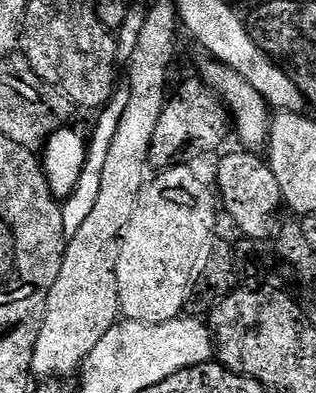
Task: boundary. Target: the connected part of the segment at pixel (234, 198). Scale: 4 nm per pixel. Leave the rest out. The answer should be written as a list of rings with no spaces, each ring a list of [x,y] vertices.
[[[237,150],[231,156],[226,156],[218,164],[218,192],[220,204],[226,207],[228,215],[234,219],[234,224],[246,235],[250,242],[266,240],[275,231],[274,211],[283,207],[284,201],[280,182],[276,182],[276,174],[272,174],[269,163],[260,160],[253,151]]]

